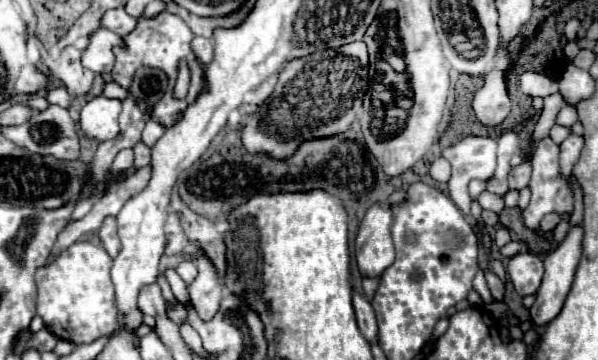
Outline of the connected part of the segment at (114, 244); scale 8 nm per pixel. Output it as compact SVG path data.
M107 216L101 224L101 228L97 230L97 236L101 240L101 246L107 250L109 256L117 256L117 250L121 246L119 236L117 236L117 222L113 216Z

